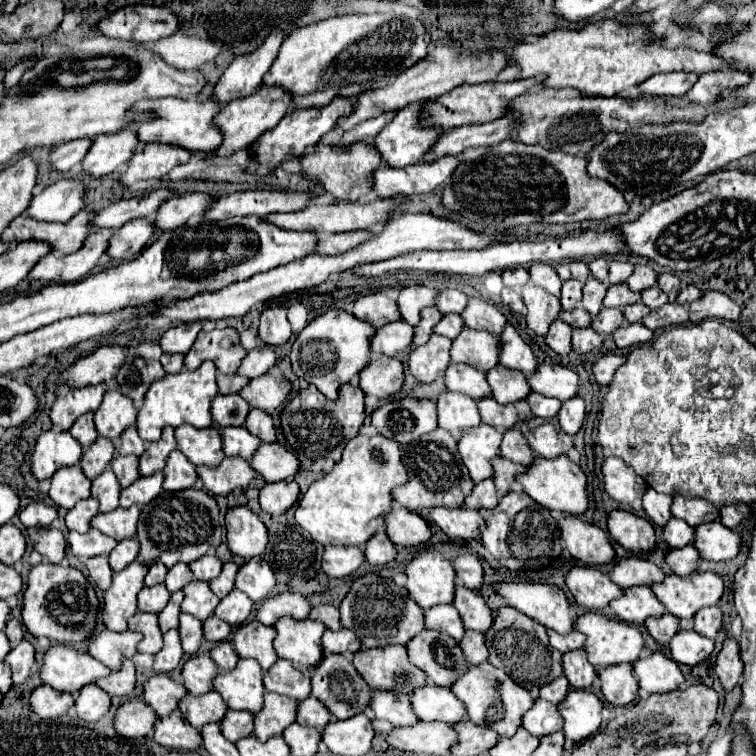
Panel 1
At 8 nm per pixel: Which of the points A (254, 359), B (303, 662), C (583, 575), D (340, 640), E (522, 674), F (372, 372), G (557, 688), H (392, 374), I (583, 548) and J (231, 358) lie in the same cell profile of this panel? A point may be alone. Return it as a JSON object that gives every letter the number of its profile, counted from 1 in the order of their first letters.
{"A":1,"B":2,"C":3,"D":4,"E":5,"F":6,"G":7,"H":6,"I":8,"J":9}

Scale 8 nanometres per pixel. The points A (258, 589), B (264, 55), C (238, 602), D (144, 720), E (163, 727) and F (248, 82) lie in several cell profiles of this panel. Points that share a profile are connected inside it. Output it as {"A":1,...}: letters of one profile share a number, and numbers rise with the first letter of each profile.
{"A":1,"B":2,"C":3,"D":4,"E":5,"F":2}

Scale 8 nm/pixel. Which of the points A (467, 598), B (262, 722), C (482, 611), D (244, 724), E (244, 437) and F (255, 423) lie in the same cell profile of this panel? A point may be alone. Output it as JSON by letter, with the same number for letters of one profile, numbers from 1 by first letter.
{"A":1,"B":2,"C":1,"D":3,"E":4,"F":5}

